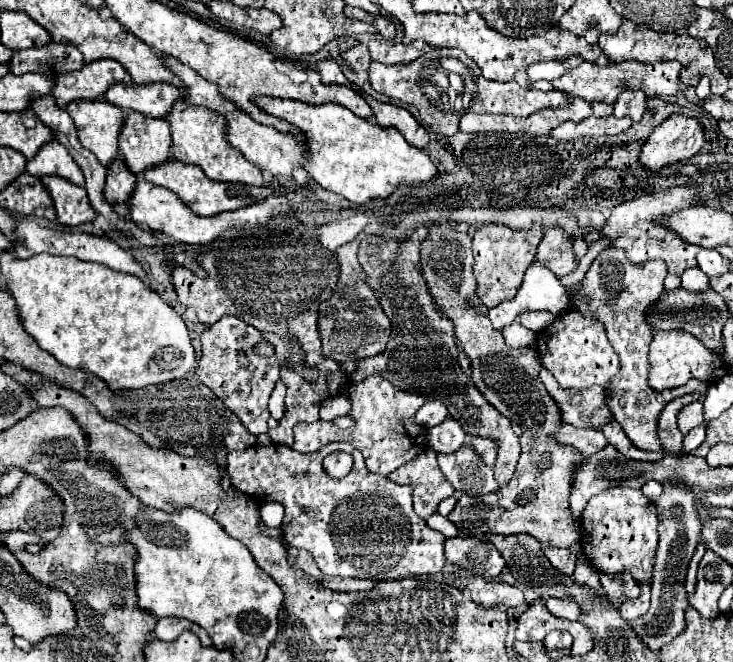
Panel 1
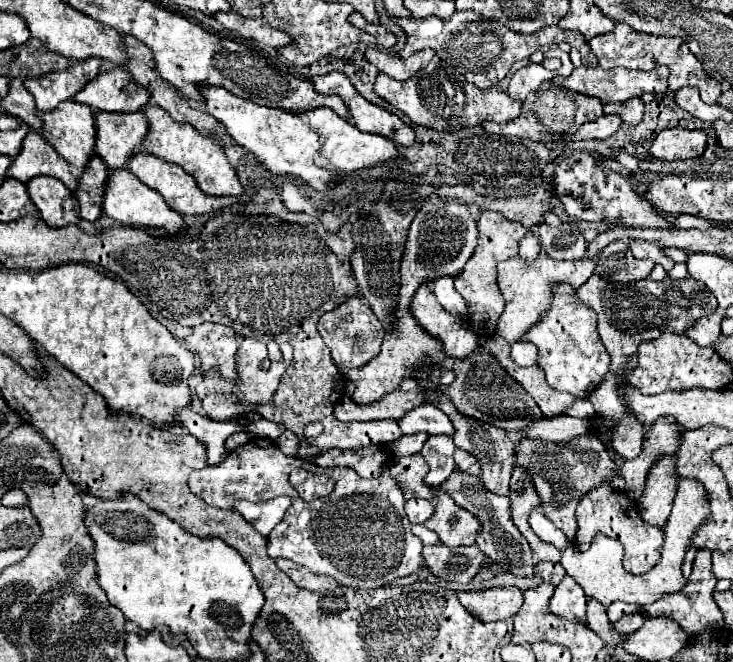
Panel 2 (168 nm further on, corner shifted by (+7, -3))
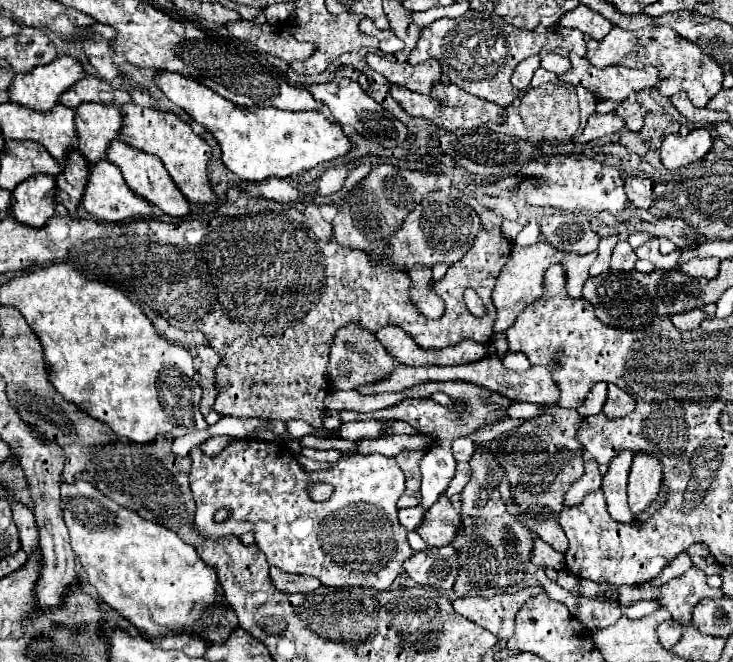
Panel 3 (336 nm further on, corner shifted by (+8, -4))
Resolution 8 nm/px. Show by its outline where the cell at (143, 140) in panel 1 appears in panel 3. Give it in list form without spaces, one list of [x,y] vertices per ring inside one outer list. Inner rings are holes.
[[[86,102],[76,108],[76,134],[78,150],[90,162],[106,156],[110,140],[114,140],[122,126],[122,114],[112,104]]]

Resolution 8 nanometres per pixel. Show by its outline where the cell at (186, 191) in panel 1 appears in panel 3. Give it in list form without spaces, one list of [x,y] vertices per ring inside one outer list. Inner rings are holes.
[[[114,138],[114,140],[110,142],[110,146],[106,148],[106,160],[112,162],[112,164],[116,164],[116,166],[120,168],[120,172],[122,172],[122,176],[124,176],[128,188],[130,188],[134,194],[142,196],[146,202],[154,204],[154,206],[160,208],[164,214],[180,218],[180,216],[186,216],[186,214],[190,212],[190,202],[182,196],[182,192],[178,192],[176,184],[170,180],[170,174],[168,174],[166,168],[164,168],[164,164],[162,164],[154,154],[136,150],[136,148],[132,148],[130,144],[122,142],[120,138]]]

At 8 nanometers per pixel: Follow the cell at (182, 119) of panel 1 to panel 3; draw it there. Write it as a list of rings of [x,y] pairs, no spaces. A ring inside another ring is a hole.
[[[126,104],[120,108],[122,116],[124,116],[124,122],[122,122],[122,128],[120,128],[120,140],[142,150],[142,152],[148,152],[148,154],[156,154],[162,162],[164,162],[164,168],[168,170],[170,178],[174,180],[174,184],[178,186],[178,190],[184,194],[186,200],[190,202],[200,202],[200,204],[214,204],[216,202],[216,196],[210,188],[210,182],[208,182],[208,160],[210,160],[210,146],[192,132],[190,124],[186,124],[184,120],[180,120],[174,112],[162,112],[162,110],[156,110],[156,108],[142,108],[142,106],[134,106],[134,104]]]

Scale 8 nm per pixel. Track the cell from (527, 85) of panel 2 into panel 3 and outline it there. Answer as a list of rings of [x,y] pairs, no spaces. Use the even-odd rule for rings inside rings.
[[[468,10],[462,18],[440,18],[422,30],[416,48],[412,50],[408,62],[412,66],[422,64],[428,58],[436,58],[442,64],[442,72],[448,76],[452,84],[458,88],[490,100],[498,106],[506,108],[518,97],[518,92],[510,84],[510,76],[514,68],[534,56],[552,52],[554,48],[564,48],[568,52],[576,52],[578,56],[586,54],[586,44],[582,40],[582,32],[564,28],[564,26],[540,26],[538,30],[520,30],[516,26],[506,24],[494,12],[476,12]]]

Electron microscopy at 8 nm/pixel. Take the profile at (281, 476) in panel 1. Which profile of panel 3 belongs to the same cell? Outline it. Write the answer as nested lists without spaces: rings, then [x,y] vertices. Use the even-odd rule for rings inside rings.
[[[258,438],[236,440],[216,456],[206,456],[200,448],[194,448],[190,458],[190,488],[196,502],[194,526],[202,538],[216,540],[230,534],[242,536],[244,530],[252,532],[256,544],[268,556],[270,566],[290,574],[316,577],[324,586],[366,588],[366,584],[370,584],[370,588],[390,588],[390,584],[404,584],[404,580],[410,580],[406,572],[402,572],[402,564],[414,552],[407,541],[407,530],[396,516],[396,502],[404,494],[404,472],[394,458],[386,458],[382,454],[356,454],[340,458],[332,470],[302,472],[302,466],[292,456],[288,446]],[[312,482],[326,482],[334,486],[332,496],[324,502],[314,502],[308,496],[308,484]],[[218,508],[232,510],[232,516],[222,524],[212,520]]]

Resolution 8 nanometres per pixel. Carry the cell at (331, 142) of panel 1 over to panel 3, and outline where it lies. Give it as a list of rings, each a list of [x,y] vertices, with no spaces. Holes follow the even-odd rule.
[[[158,72],[158,80],[156,86],[164,92],[164,96],[168,100],[172,100],[178,108],[182,108],[196,124],[204,126],[220,144],[222,150],[222,164],[224,168],[228,168],[230,172],[234,172],[238,178],[248,180],[248,182],[262,182],[266,178],[278,176],[292,176],[292,174],[300,174],[302,170],[310,170],[314,166],[322,162],[328,162],[332,158],[338,158],[342,154],[346,154],[352,148],[352,142],[344,136],[342,128],[338,124],[332,124],[326,116],[318,114],[316,110],[312,112],[288,112],[288,110],[280,110],[280,108],[244,108],[244,106],[236,106],[230,100],[218,96],[216,92],[210,92],[210,88],[206,88],[204,84],[192,80],[192,78],[184,78],[180,74],[172,74],[172,72]]]

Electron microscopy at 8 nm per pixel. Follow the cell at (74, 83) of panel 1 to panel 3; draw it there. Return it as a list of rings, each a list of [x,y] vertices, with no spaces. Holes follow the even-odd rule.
[[[58,56],[50,64],[38,66],[28,74],[16,74],[10,84],[8,98],[14,104],[48,112],[54,108],[58,96],[84,76],[84,68],[76,58]]]

